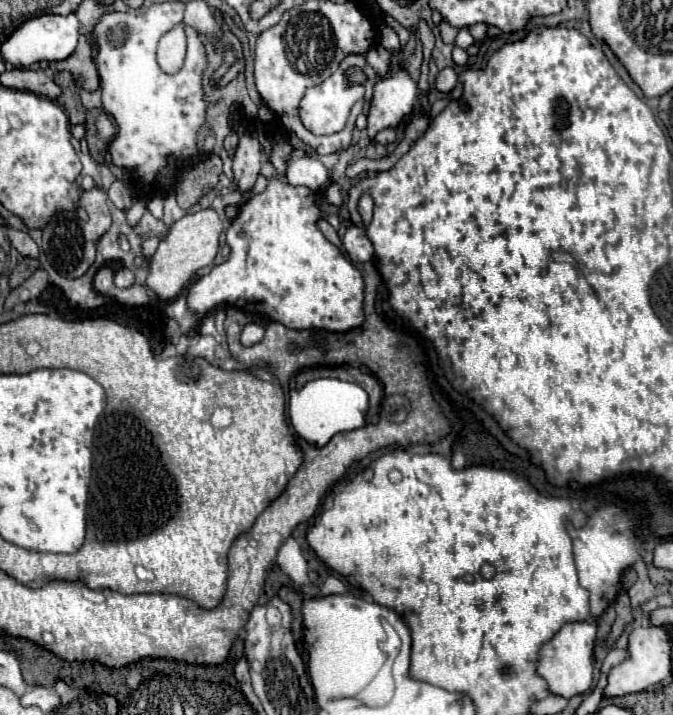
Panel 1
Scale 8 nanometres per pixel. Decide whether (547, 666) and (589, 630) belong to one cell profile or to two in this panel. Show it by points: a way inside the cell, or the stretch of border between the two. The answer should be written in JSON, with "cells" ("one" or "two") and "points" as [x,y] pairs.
{"cells":"one","points":[[556,669]]}

